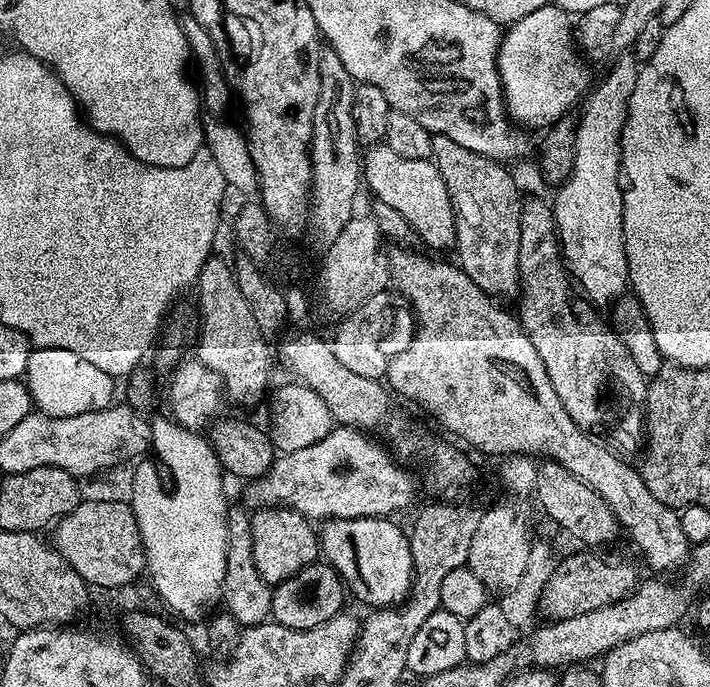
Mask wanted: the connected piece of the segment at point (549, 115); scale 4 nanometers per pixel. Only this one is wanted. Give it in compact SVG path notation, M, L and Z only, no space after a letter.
M552 2L534 10L534 14L526 14L526 18L507 25L500 37L496 65L500 85L504 87L508 115L524 130L544 130L557 120L565 119L569 115L568 111L576 103L581 103L590 88L589 65L576 47L573 17Z

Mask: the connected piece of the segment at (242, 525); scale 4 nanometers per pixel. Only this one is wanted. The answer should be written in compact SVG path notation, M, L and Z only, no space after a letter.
M233 503L228 509L226 522L228 545L226 546L226 576L224 578L223 607L227 615L234 617L241 626L265 623L272 615L273 585L267 584L254 566L254 530L252 512L243 503Z

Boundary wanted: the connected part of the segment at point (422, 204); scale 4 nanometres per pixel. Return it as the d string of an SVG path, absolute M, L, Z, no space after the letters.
M381 142L363 153L362 180L375 199L386 202L386 206L394 206L394 210L398 210L398 214L414 226L420 235L421 245L455 249L456 215L452 209L452 199L446 190L446 182L442 182L442 174L438 174L431 159L402 158L402 154L394 154L394 150Z

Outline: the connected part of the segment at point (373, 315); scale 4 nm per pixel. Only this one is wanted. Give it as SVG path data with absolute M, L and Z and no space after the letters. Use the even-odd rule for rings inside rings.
M385 290L374 294L370 302L362 302L358 310L351 312L349 316L343 317L336 328L336 333L330 336L330 343L334 350L334 358L346 366L346 370L359 374L361 378L383 381L388 375L388 364L394 355L392 340L388 337L388 327L392 320L398 323L409 323L410 312L407 307L400 308L402 300L395 291ZM400 308L400 309L399 309Z

